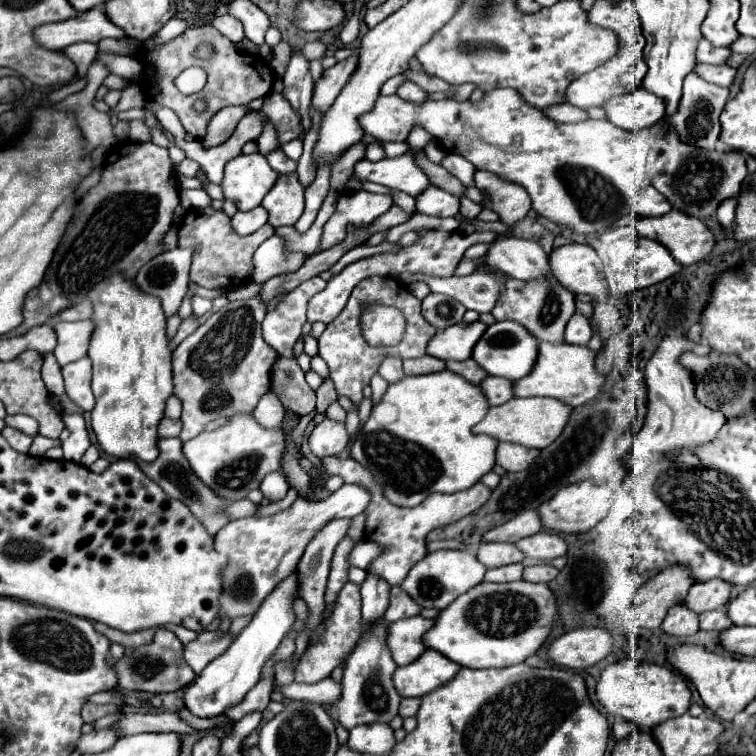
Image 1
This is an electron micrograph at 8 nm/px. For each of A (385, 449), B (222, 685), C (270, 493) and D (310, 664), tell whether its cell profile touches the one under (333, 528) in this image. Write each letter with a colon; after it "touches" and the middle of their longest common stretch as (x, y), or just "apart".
A: apart
B: touches (297, 584)
C: apart
D: touches (300, 656)

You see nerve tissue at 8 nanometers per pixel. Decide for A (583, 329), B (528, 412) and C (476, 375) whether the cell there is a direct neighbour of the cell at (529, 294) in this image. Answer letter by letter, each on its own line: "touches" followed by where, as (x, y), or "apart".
A: touches (565, 326)
B: apart
C: apart

